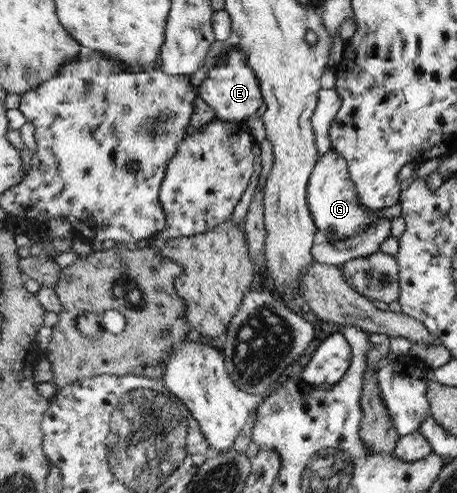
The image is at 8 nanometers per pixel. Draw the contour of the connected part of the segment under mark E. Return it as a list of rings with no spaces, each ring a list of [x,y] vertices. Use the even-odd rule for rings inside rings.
[[[229,48],[220,56],[207,73],[199,87],[199,98],[203,99],[221,121],[243,121],[255,115],[263,106],[263,93],[254,69],[248,64],[247,57],[240,49]]]

